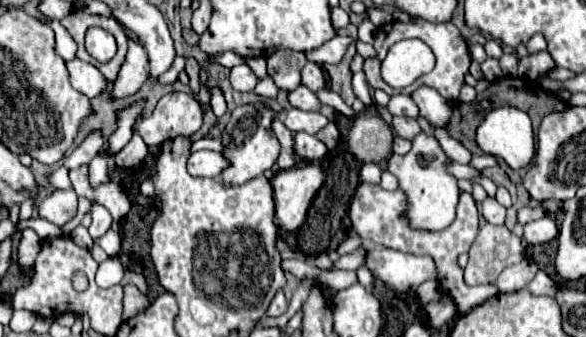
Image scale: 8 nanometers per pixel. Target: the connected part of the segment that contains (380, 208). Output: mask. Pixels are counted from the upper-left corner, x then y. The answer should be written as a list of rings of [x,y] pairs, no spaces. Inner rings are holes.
[[[359,183],[357,197],[353,197],[351,207],[349,207],[349,219],[351,219],[353,231],[363,241],[369,241],[369,243],[375,243],[375,245],[383,245],[383,247],[391,247],[391,249],[397,249],[397,251],[403,251],[403,253],[433,257],[433,261],[437,265],[437,281],[439,281],[443,293],[449,295],[455,301],[455,307],[459,309],[459,315],[465,315],[473,307],[477,307],[477,305],[485,303],[487,299],[499,295],[497,285],[477,285],[477,287],[465,285],[465,281],[463,281],[463,269],[457,263],[457,257],[461,253],[467,253],[469,247],[471,247],[471,243],[477,237],[479,213],[477,213],[473,197],[469,193],[461,193],[459,209],[457,209],[457,217],[455,217],[453,225],[447,227],[445,231],[439,231],[439,233],[411,229],[407,225],[407,221],[401,217],[401,213],[403,213],[405,207],[407,207],[407,203],[405,203],[405,197],[403,197],[401,189],[385,191],[381,185]]]

